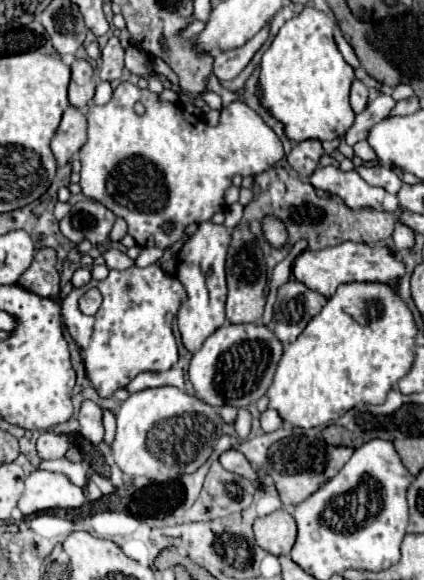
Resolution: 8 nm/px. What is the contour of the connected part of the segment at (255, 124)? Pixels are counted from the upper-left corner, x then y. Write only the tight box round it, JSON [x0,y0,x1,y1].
[80,82,282,248]

